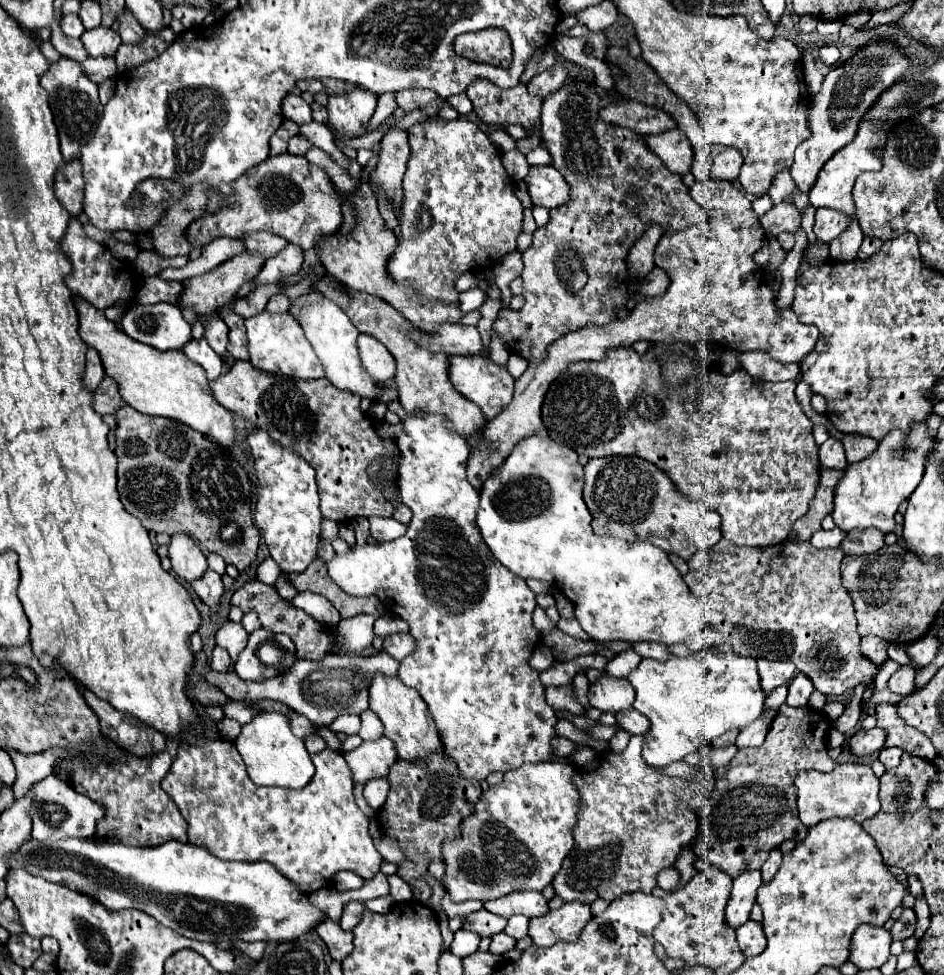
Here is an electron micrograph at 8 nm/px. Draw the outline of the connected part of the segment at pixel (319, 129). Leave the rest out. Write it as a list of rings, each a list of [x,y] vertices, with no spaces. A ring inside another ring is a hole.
[[[308,122],[308,124],[302,124],[300,126],[300,136],[306,136],[306,140],[310,140],[314,146],[318,146],[320,150],[324,150],[326,154],[332,156],[332,160],[342,166],[344,170],[348,170],[350,166],[350,158],[344,156],[336,144],[334,144],[334,136],[330,132],[330,128],[322,122]]]

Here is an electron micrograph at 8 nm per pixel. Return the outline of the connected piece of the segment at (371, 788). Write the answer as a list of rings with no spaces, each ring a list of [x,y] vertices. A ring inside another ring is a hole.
[[[386,776],[382,780],[370,780],[364,786],[364,798],[374,810],[380,810],[386,804],[388,792],[390,792],[390,782]]]

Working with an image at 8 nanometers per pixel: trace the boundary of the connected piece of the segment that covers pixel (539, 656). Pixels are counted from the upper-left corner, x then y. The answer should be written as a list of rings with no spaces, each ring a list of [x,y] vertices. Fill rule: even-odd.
[[[538,646],[538,648],[534,650],[534,654],[532,654],[532,658],[530,658],[528,664],[530,664],[534,670],[542,672],[542,670],[548,670],[548,668],[550,668],[552,660],[554,660],[552,650],[550,650],[548,646]]]

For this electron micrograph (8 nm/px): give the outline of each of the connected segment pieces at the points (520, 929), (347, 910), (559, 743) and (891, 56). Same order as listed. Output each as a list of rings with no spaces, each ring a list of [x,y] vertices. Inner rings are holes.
[[[512,916],[512,918],[508,918],[508,926],[506,926],[504,932],[508,936],[520,940],[520,938],[524,938],[528,934],[528,922],[530,920],[526,916]]]
[[[352,900],[344,906],[344,912],[342,912],[342,918],[340,918],[340,926],[342,930],[352,930],[360,920],[362,920],[362,914],[366,912],[366,904],[364,902],[358,902],[358,900]]]
[[[554,736],[552,738],[552,754],[556,758],[568,758],[572,752],[574,752],[574,742],[566,740],[566,738],[560,738],[560,736]]]
[[[870,42],[858,48],[850,60],[832,68],[824,76],[822,88],[818,94],[812,96],[814,104],[808,108],[810,138],[796,148],[796,156],[792,164],[792,178],[802,192],[808,192],[814,186],[816,176],[824,166],[824,162],[830,156],[834,156],[836,150],[840,150],[842,146],[854,140],[858,132],[858,120],[862,120],[866,108],[874,104],[874,96],[886,92],[886,88],[890,88],[894,80],[902,80],[902,74],[906,74],[908,66],[910,66],[910,58],[904,54],[900,46]]]

